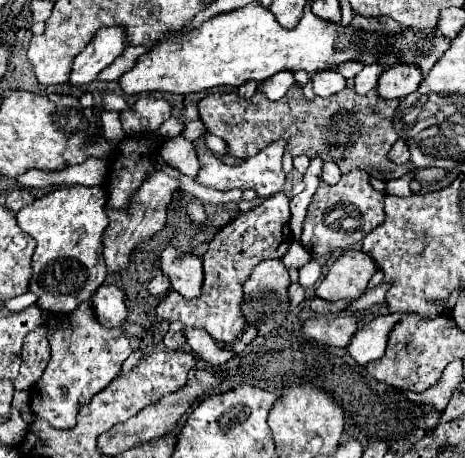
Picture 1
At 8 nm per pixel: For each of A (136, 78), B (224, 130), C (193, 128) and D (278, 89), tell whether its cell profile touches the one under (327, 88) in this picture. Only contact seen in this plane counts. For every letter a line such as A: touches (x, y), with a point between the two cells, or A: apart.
A: touches (327, 69)
B: touches (330, 95)
C: apart
D: apart

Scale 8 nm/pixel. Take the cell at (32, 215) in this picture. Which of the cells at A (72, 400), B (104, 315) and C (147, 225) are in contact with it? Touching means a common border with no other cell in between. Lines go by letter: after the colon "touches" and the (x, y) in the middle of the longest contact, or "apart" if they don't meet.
A: touches (71, 312)
B: touches (95, 290)
C: touches (101, 240)

